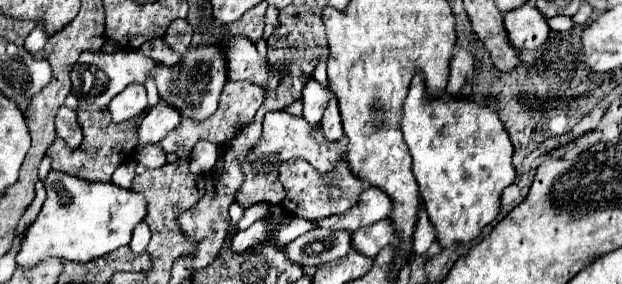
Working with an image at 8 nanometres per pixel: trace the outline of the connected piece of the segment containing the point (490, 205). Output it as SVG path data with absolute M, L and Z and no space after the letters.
M414 76L404 102L402 134L412 154L412 172L442 248L466 244L500 214L500 196L516 180L512 142L498 114L472 100L428 98L422 76Z

